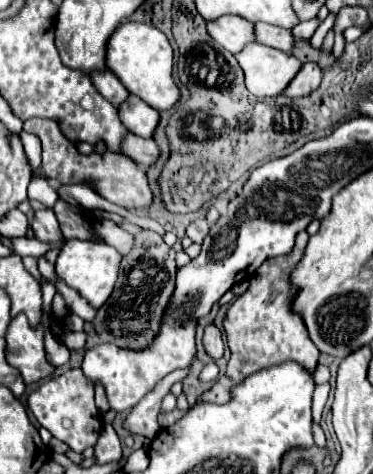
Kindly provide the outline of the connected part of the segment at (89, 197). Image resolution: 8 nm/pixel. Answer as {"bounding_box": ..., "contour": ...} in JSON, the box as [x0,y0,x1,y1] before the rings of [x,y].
{"bounding_box":[59,185,125,215],"contour":[[[61,185],[59,197],[63,197],[63,201],[67,201],[69,205],[75,205],[75,207],[103,209],[103,211],[109,211],[109,213],[125,215],[125,211],[121,207],[109,203],[107,199],[103,199],[101,195],[97,195],[93,189],[85,187],[85,185]]]}

